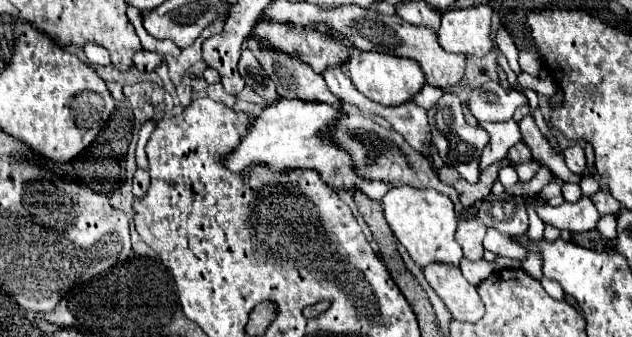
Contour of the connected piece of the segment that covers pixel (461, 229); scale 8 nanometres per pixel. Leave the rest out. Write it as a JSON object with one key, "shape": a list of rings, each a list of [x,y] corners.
{"shape":[[[464,220],[464,222],[458,224],[456,240],[462,246],[464,256],[468,260],[480,260],[482,258],[484,234],[486,234],[486,228],[482,228],[482,224],[478,220]]]}

